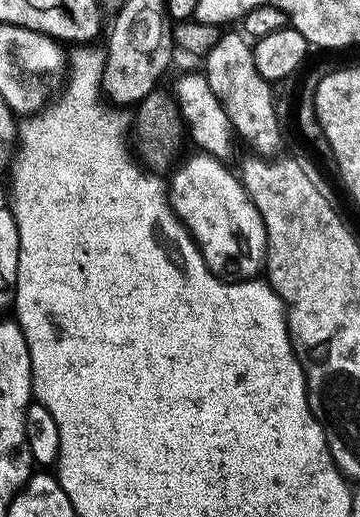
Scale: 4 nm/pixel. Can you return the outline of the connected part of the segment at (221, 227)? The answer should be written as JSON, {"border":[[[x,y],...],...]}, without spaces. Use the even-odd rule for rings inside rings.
{"border":[[[190,157],[168,181],[174,214],[202,251],[204,263],[217,277],[231,283],[257,278],[266,264],[266,228],[254,206],[254,198],[217,157]]]}

